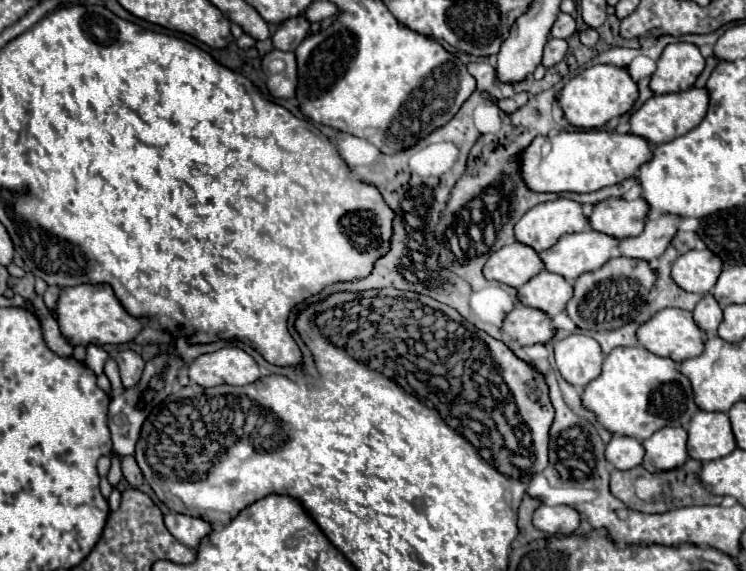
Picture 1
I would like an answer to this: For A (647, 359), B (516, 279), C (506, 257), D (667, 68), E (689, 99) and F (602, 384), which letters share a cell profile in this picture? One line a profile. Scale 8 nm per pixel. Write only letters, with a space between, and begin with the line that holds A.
A F
B C
D
E

